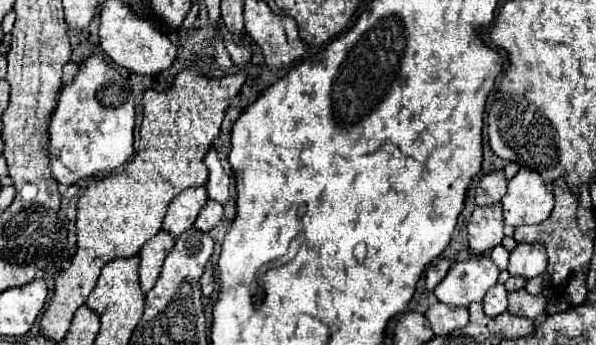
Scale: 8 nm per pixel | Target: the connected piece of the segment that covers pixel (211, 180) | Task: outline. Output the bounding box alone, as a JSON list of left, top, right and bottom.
[204,148,230,204]

